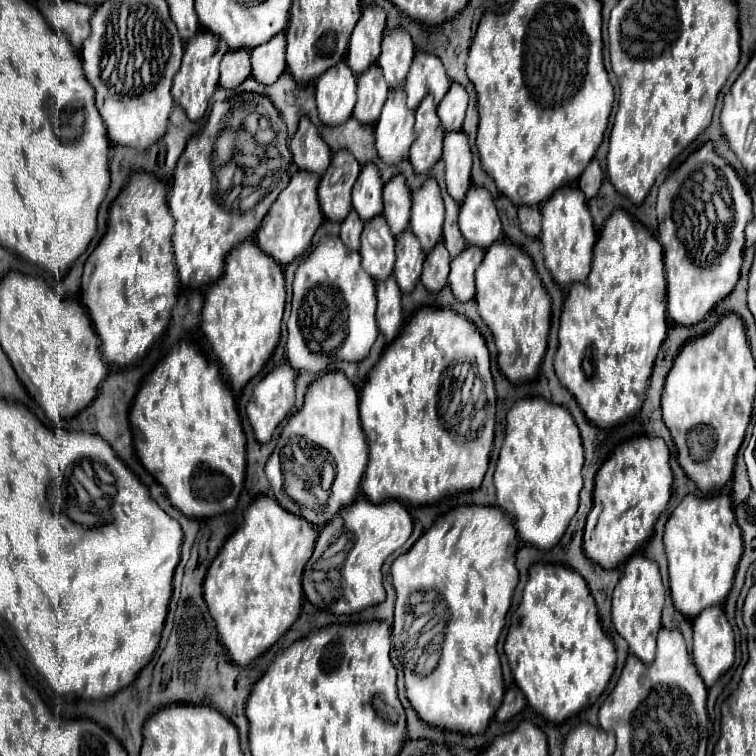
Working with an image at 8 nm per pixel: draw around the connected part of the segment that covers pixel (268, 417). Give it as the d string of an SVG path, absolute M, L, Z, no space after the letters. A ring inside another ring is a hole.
M280 361L256 387L246 405L248 419L260 443L268 443L278 423L290 413L294 405L296 371Z

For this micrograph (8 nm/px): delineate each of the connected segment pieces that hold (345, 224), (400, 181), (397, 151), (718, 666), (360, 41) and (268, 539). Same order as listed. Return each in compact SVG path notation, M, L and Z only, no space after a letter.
M352 209L348 213L348 217L340 223L340 239L344 241L346 247L350 247L352 251L358 251L360 247L360 233L362 233L364 221L358 217L358 213Z
M394 175L384 185L384 219L394 235L402 233L410 221L410 189L404 175Z
M404 87L400 89L390 89L386 105L382 109L382 115L376 123L376 149L386 163L398 163L402 157L408 157L410 143L414 141L414 111L406 107L406 91Z
M710 607L692 619L692 631L694 631L694 645L692 645L694 663L706 687L712 687L714 681L734 663L732 627L722 607Z
M368 5L362 9L362 15L354 27L354 33L350 37L348 55L346 61L354 75L360 75L376 63L380 55L380 43L386 27L386 13L380 5Z
M258 497L244 511L242 525L234 535L226 539L224 547L210 563L202 585L204 601L216 623L218 637L236 665L248 665L250 661L254 661L258 655L270 649L298 619L302 607L300 577L306 561L314 551L316 537L318 531L310 523L306 523L306 519L284 511L272 497Z

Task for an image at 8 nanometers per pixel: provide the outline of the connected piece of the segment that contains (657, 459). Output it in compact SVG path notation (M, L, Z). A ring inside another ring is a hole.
M634 437L616 447L596 473L594 507L584 527L584 553L604 569L620 567L650 539L656 519L670 501L670 493L672 471L668 465L668 447L660 437ZM592 513L596 513L596 523L590 531Z

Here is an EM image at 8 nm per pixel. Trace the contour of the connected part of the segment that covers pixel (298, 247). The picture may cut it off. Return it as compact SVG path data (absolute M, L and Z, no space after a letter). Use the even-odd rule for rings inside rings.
M298 171L288 187L278 195L276 203L270 207L268 215L264 217L258 233L256 233L256 243L260 237L260 247L262 251L266 251L270 257L274 257L280 265L290 263L292 259L296 259L298 255L302 255L308 247L310 241L316 233L316 229L320 227L320 223L324 221L322 209L318 207L318 197L316 197L316 189L318 189L318 175L312 175L310 171Z

